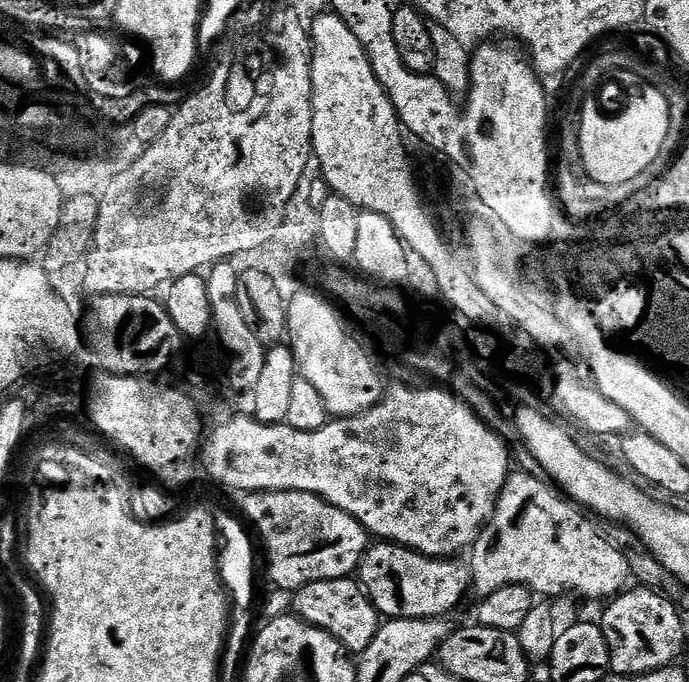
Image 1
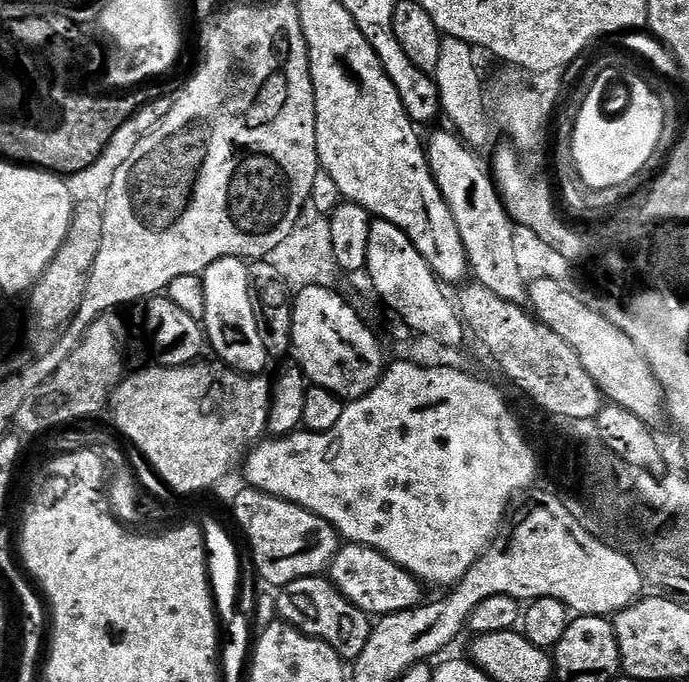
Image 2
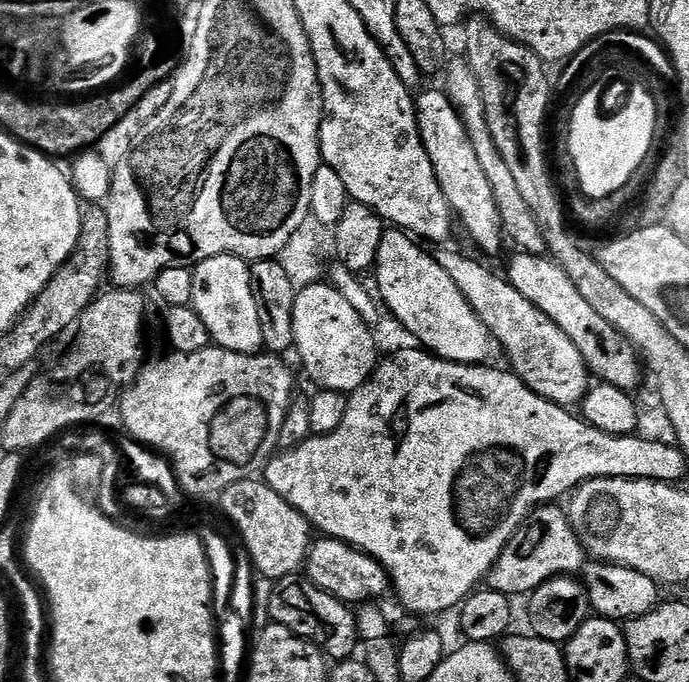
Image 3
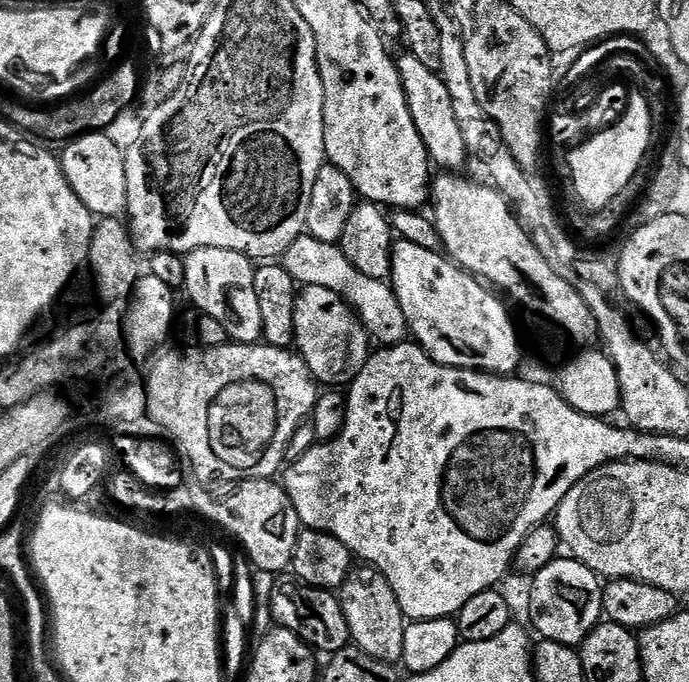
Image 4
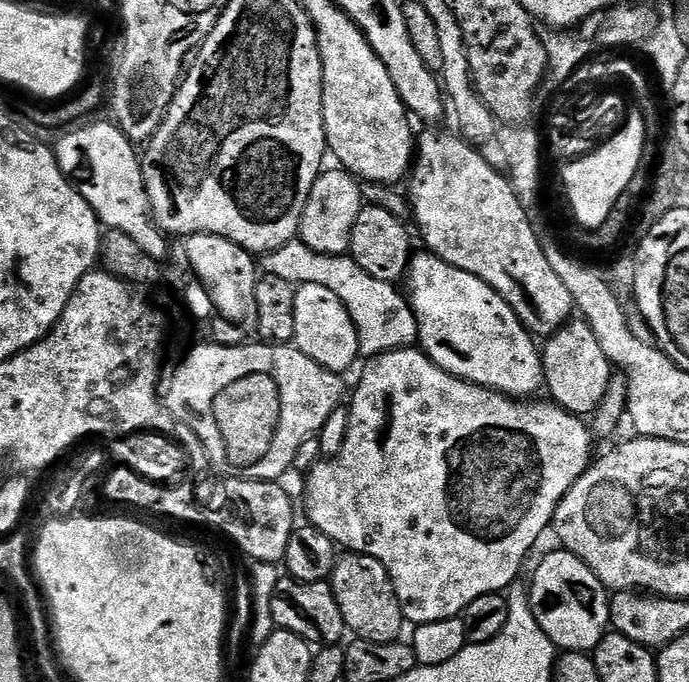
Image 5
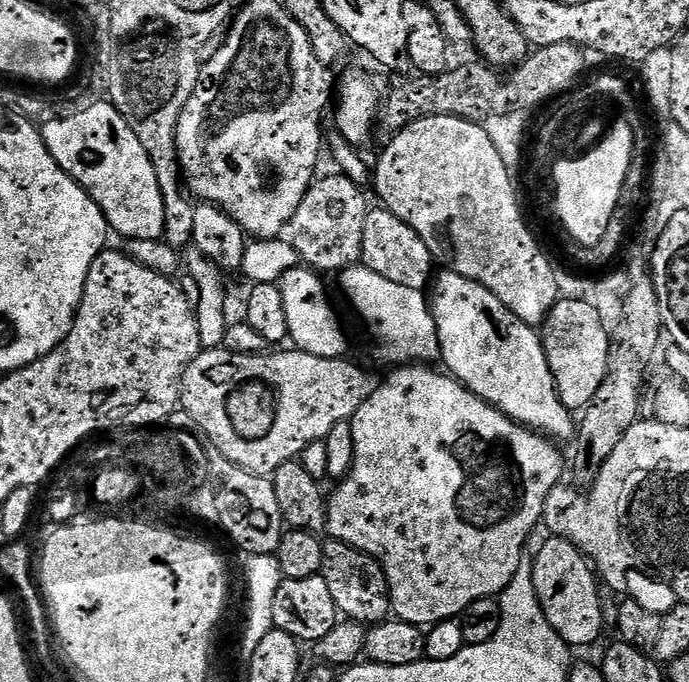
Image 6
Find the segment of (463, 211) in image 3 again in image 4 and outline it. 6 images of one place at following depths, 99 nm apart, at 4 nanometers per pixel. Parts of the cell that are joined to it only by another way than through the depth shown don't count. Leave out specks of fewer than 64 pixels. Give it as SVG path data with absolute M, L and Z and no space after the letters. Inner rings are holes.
M404 54L398 60L400 78L406 102L410 106L410 118L414 118L414 126L418 126L418 134L428 151L428 159L440 170L460 170L470 157L466 150L466 142L462 139L462 130L458 127L458 118L454 118L454 105L450 102L450 90L446 90L446 82L439 72L429 70L418 58Z

